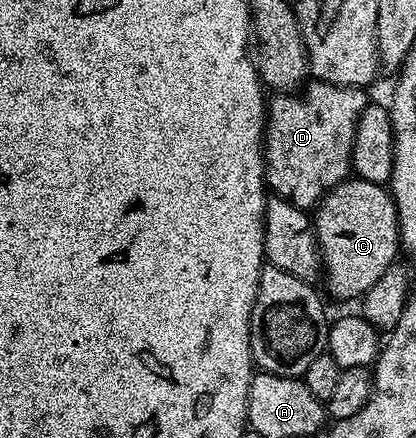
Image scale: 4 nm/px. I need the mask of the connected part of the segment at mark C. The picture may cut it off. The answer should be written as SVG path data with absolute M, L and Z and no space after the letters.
M357 178L341 180L318 201L312 223L326 288L338 300L357 301L399 259L398 208L383 185Z

